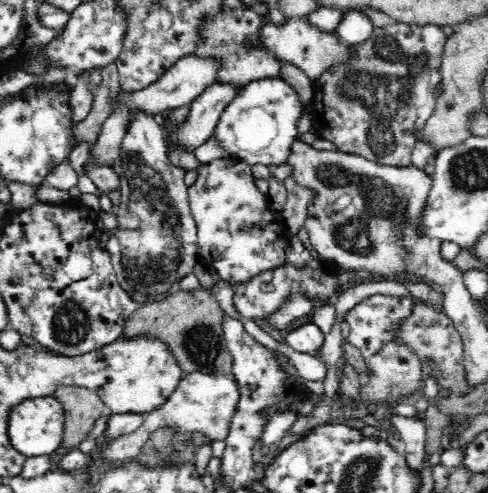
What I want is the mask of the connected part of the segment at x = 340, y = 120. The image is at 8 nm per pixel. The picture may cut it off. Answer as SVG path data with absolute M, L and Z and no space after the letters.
M393 22L386 27L374 27L374 30L370 33L370 36L361 43L355 45L349 45L349 55L347 61L336 61L332 63L327 69L324 69L316 80L312 81L312 87L314 88L314 95L311 98L310 104L310 116L311 120L309 128L316 136L317 139L330 140L340 148L342 152L350 154L359 154L364 158L372 159L374 162L382 163L383 165L403 167L412 164L411 154L416 144L415 132L426 122L426 119L432 114L437 101L436 95L437 87L440 80L440 66L441 58L443 54L443 48L447 41L446 34L438 25L419 26L416 24L408 25L400 22Z

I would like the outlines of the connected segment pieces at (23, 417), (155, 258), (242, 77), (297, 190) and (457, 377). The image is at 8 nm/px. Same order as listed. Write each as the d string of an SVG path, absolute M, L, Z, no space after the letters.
M50 395L27 398L10 407L7 420L10 445L22 457L35 458L61 451L65 438L65 412L57 398Z
M140 112L122 140L122 154L115 160L113 169L120 179L120 204L116 208L118 224L110 230L109 244L105 250L111 256L114 272L120 286L138 304L161 301L180 290L180 282L192 273L199 260L197 224L189 207L188 186L184 183L186 172L176 168L169 159L169 145L162 135L159 118Z
M223 3L214 18L204 18L197 28L199 39L192 49L191 56L211 58L219 67L216 69L214 83L230 85L234 89L246 86L252 80L280 77L280 61L276 55L260 41L262 38L263 18L252 9L226 7Z
M291 176L285 178L283 182L287 190L287 202L282 211L283 225L293 236L297 236L298 232L305 228L308 218L308 199L312 192L296 184Z
M428 303L413 304L412 316L400 324L400 334L396 337L408 343L410 347L414 347L422 360L432 362L431 374L437 378L438 390L450 390L452 394L465 394L467 386L465 386L461 334L445 312L436 311Z

